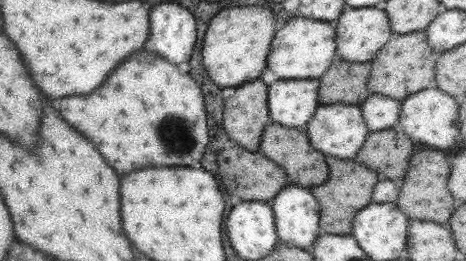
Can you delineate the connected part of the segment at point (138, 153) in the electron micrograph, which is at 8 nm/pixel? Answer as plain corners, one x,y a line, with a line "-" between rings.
136,51
116,69
112,69
104,85
98,85
88,95
62,97
58,105
54,101
54,107
58,107
58,113
70,127
94,143
94,149
116,173
128,173
154,165
186,165
198,169
204,147
208,143
207,115
202,101
200,87
192,81
190,75
180,75
176,65
170,65
154,53

